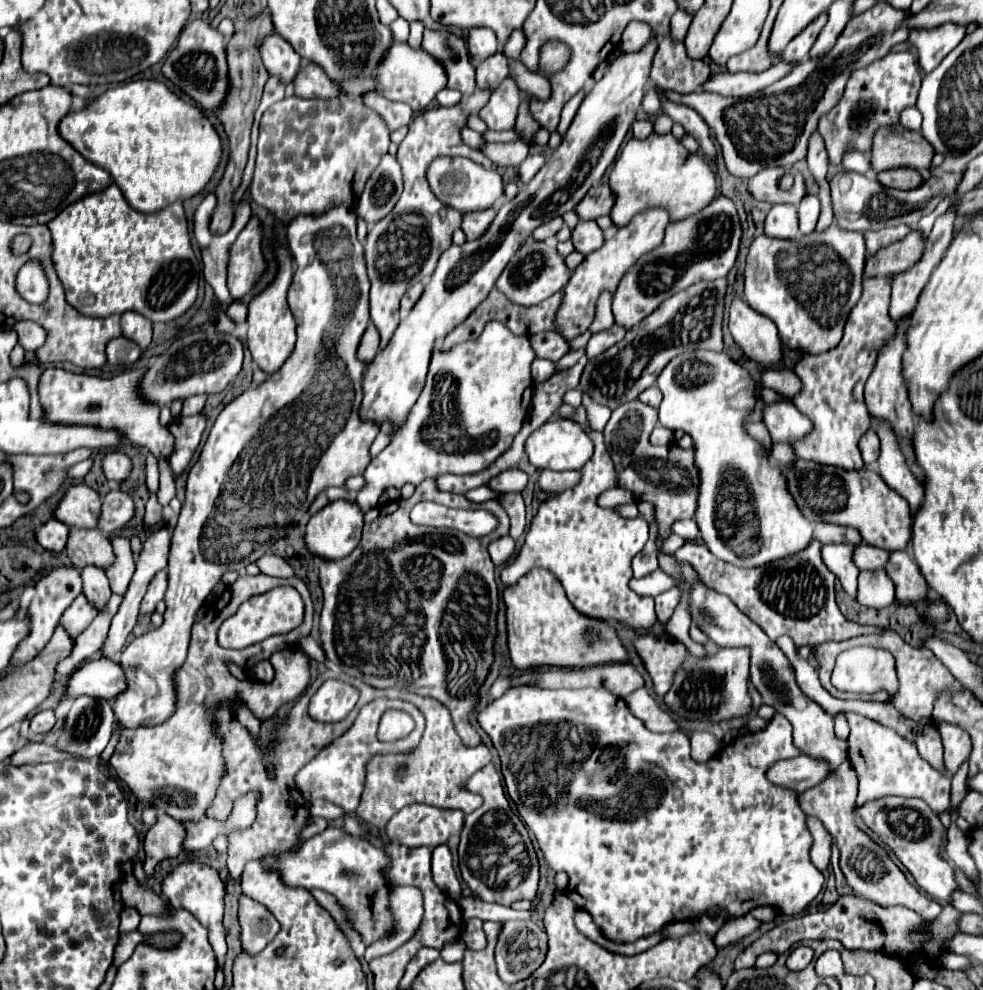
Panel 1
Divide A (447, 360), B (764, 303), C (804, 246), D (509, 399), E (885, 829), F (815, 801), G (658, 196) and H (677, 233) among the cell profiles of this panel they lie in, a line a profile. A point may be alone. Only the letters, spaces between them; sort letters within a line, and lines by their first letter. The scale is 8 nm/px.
A D
B C
E
F
G
H

